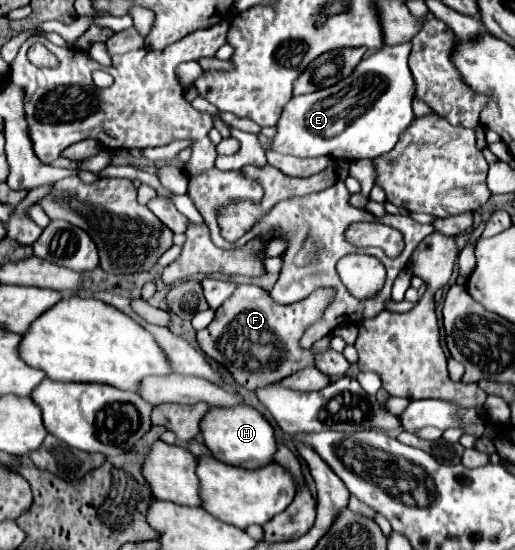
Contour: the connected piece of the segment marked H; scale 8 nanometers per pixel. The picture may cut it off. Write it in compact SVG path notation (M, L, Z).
M246 404L230 406L230 408L216 408L216 406L210 408L208 414L202 418L200 434L206 448L212 452L214 458L226 464L234 464L234 466L260 468L262 464L270 464L276 452L272 426L256 408L246 406Z

